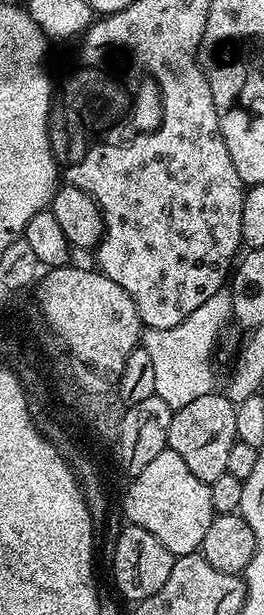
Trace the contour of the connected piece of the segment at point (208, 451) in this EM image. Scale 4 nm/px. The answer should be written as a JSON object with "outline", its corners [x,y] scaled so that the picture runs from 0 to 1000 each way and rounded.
{"outline":[[[807,634],[765,641],[765,647],[735,647],[705,660],[663,665],[636,701],[636,727],[705,751],[705,759],[765,784],[788,789],[811,784],[811,777],[841,777],[856,771],[856,750],[871,738],[871,725],[898,719],[886,699],[886,673],[894,657],[867,650],[860,642]]]}

